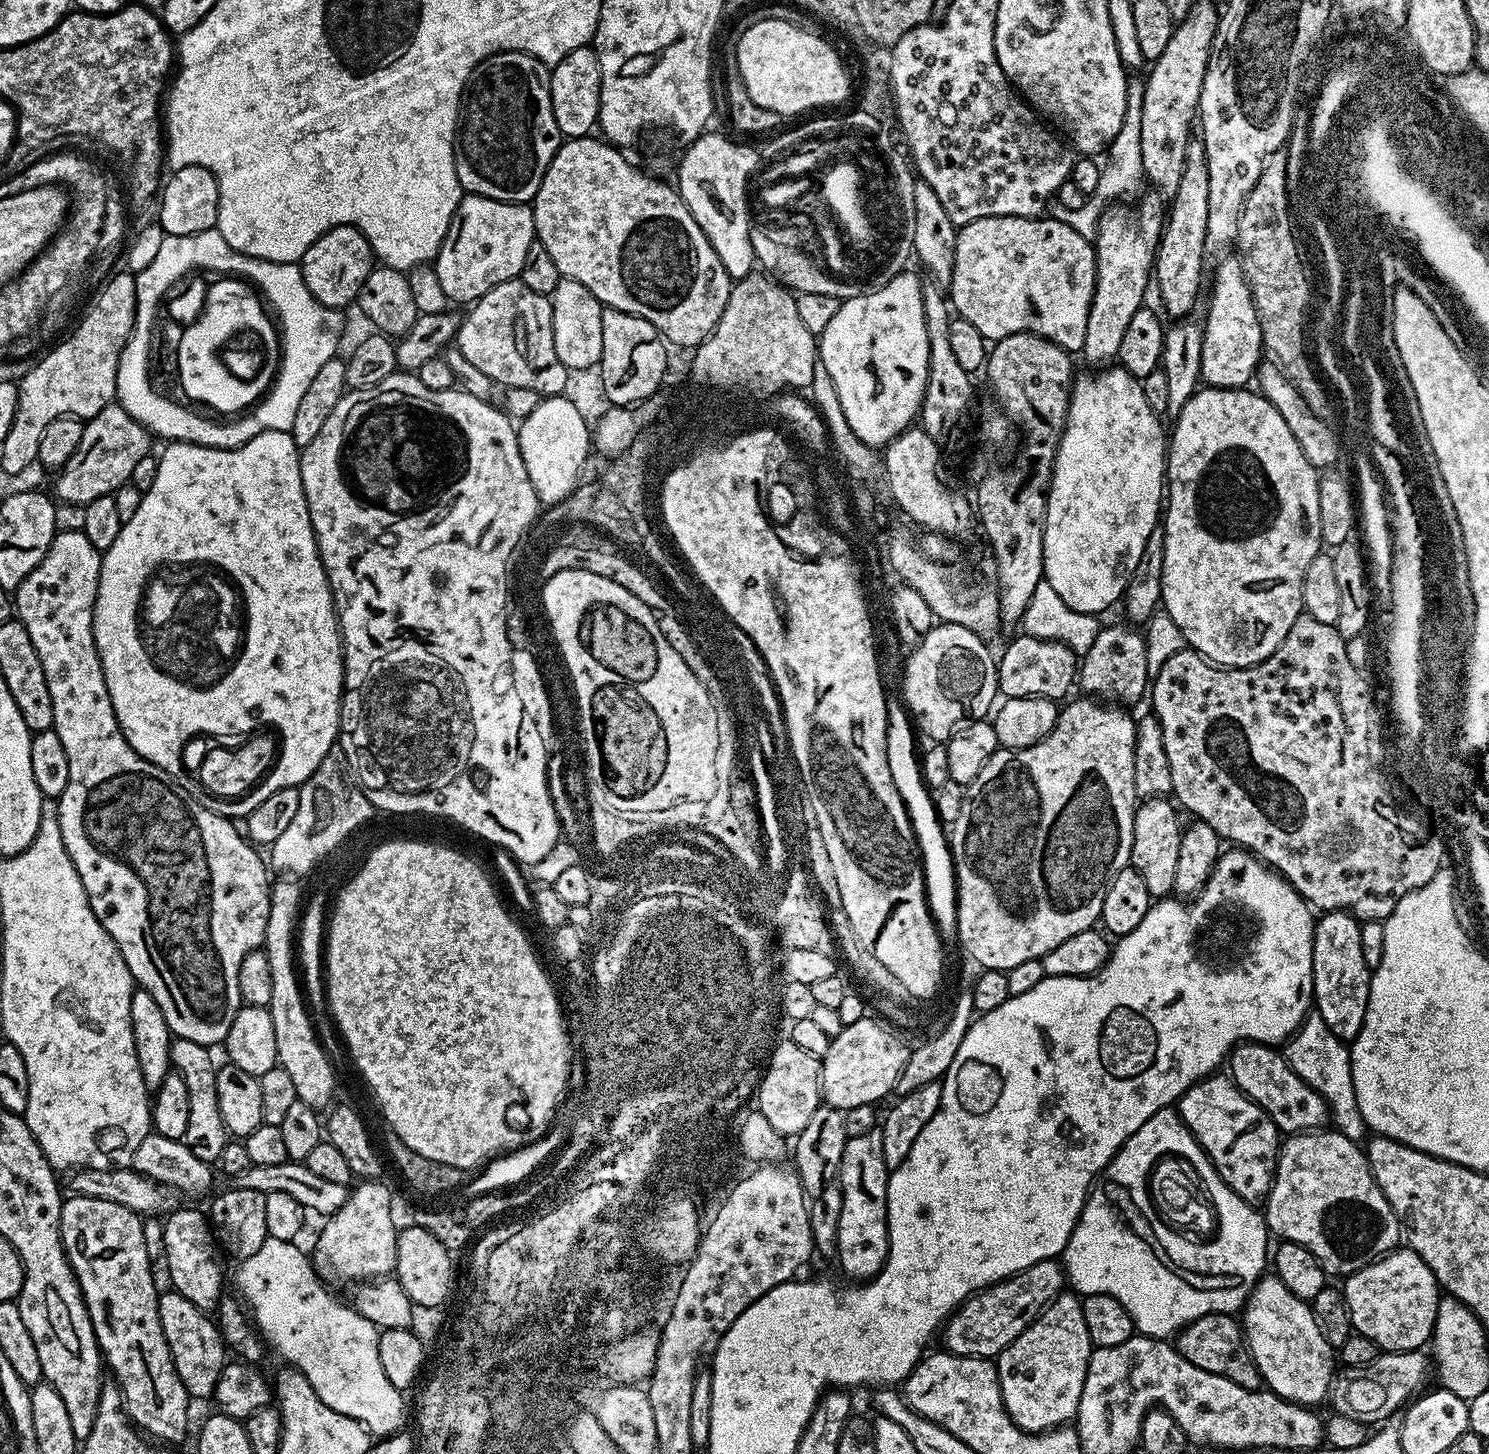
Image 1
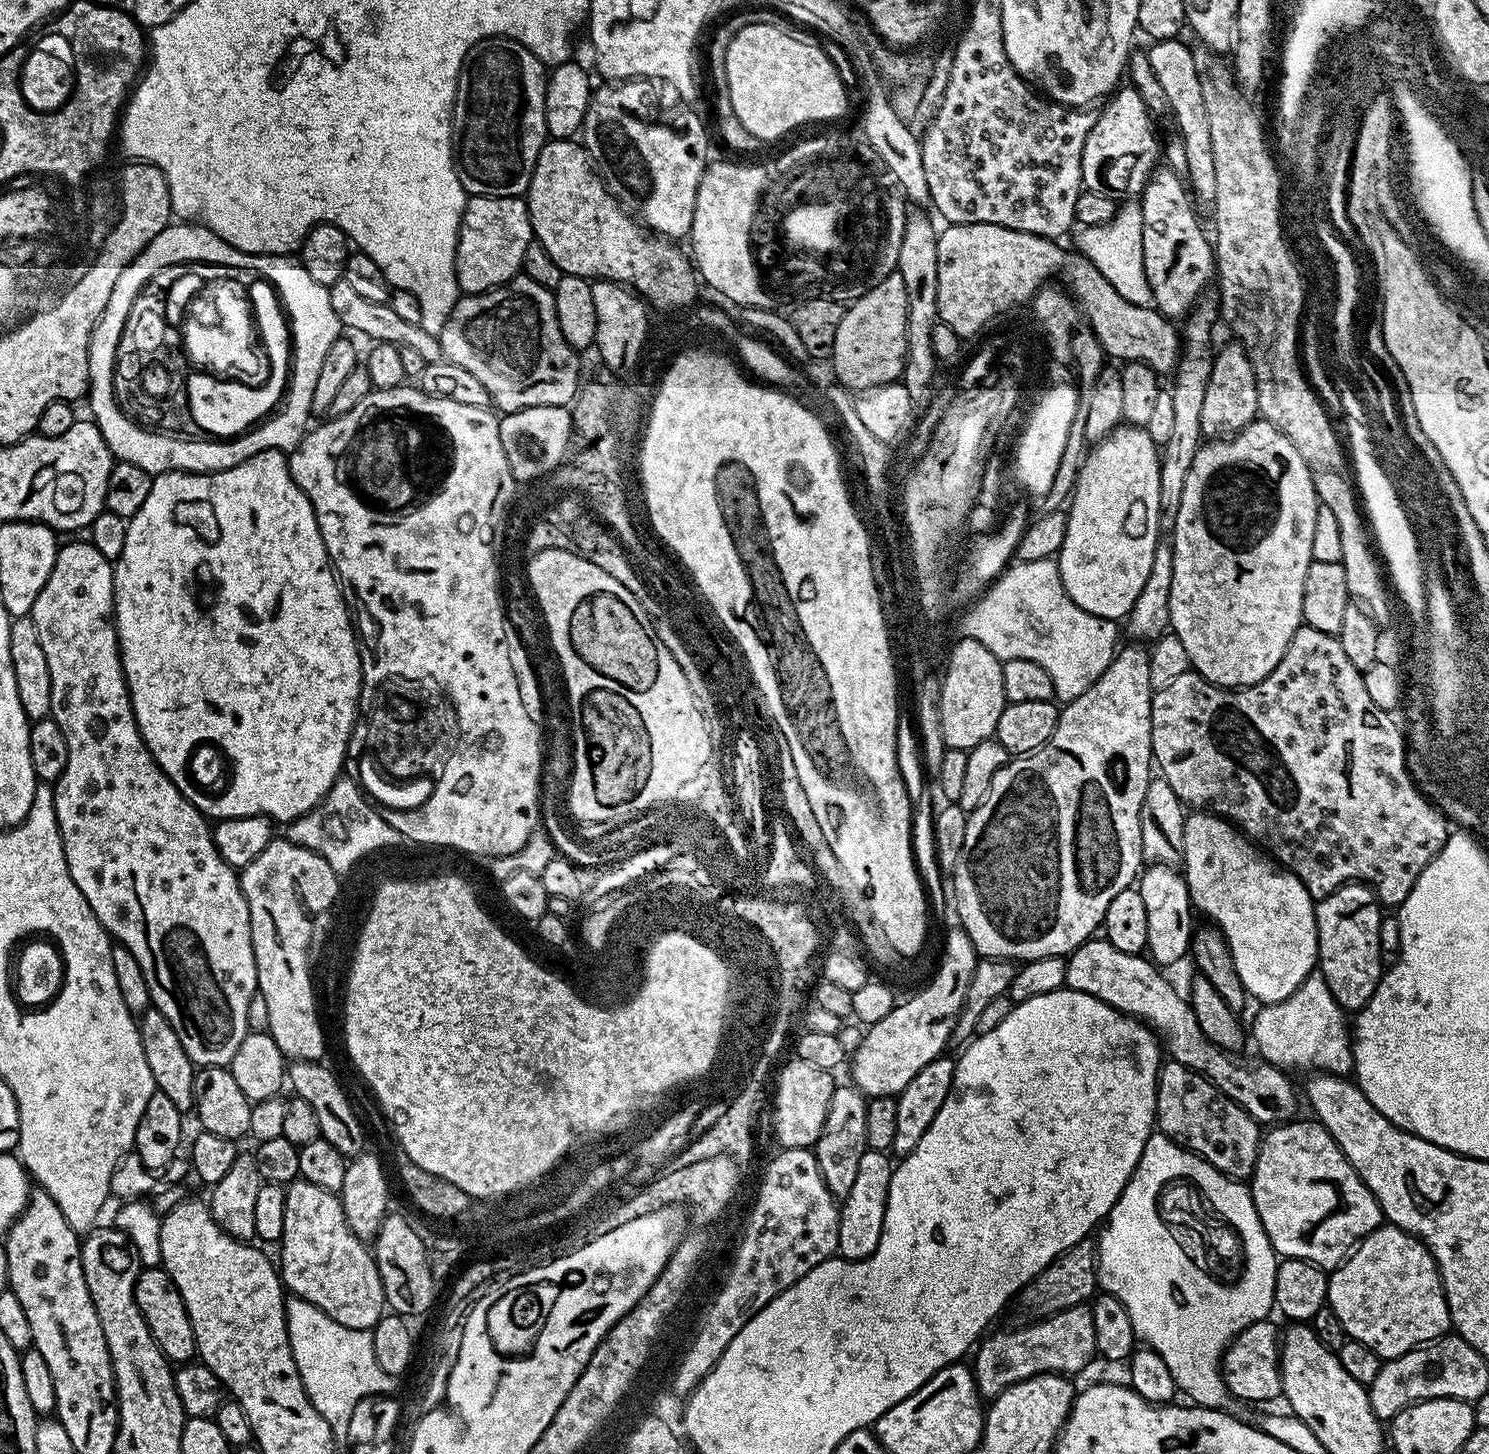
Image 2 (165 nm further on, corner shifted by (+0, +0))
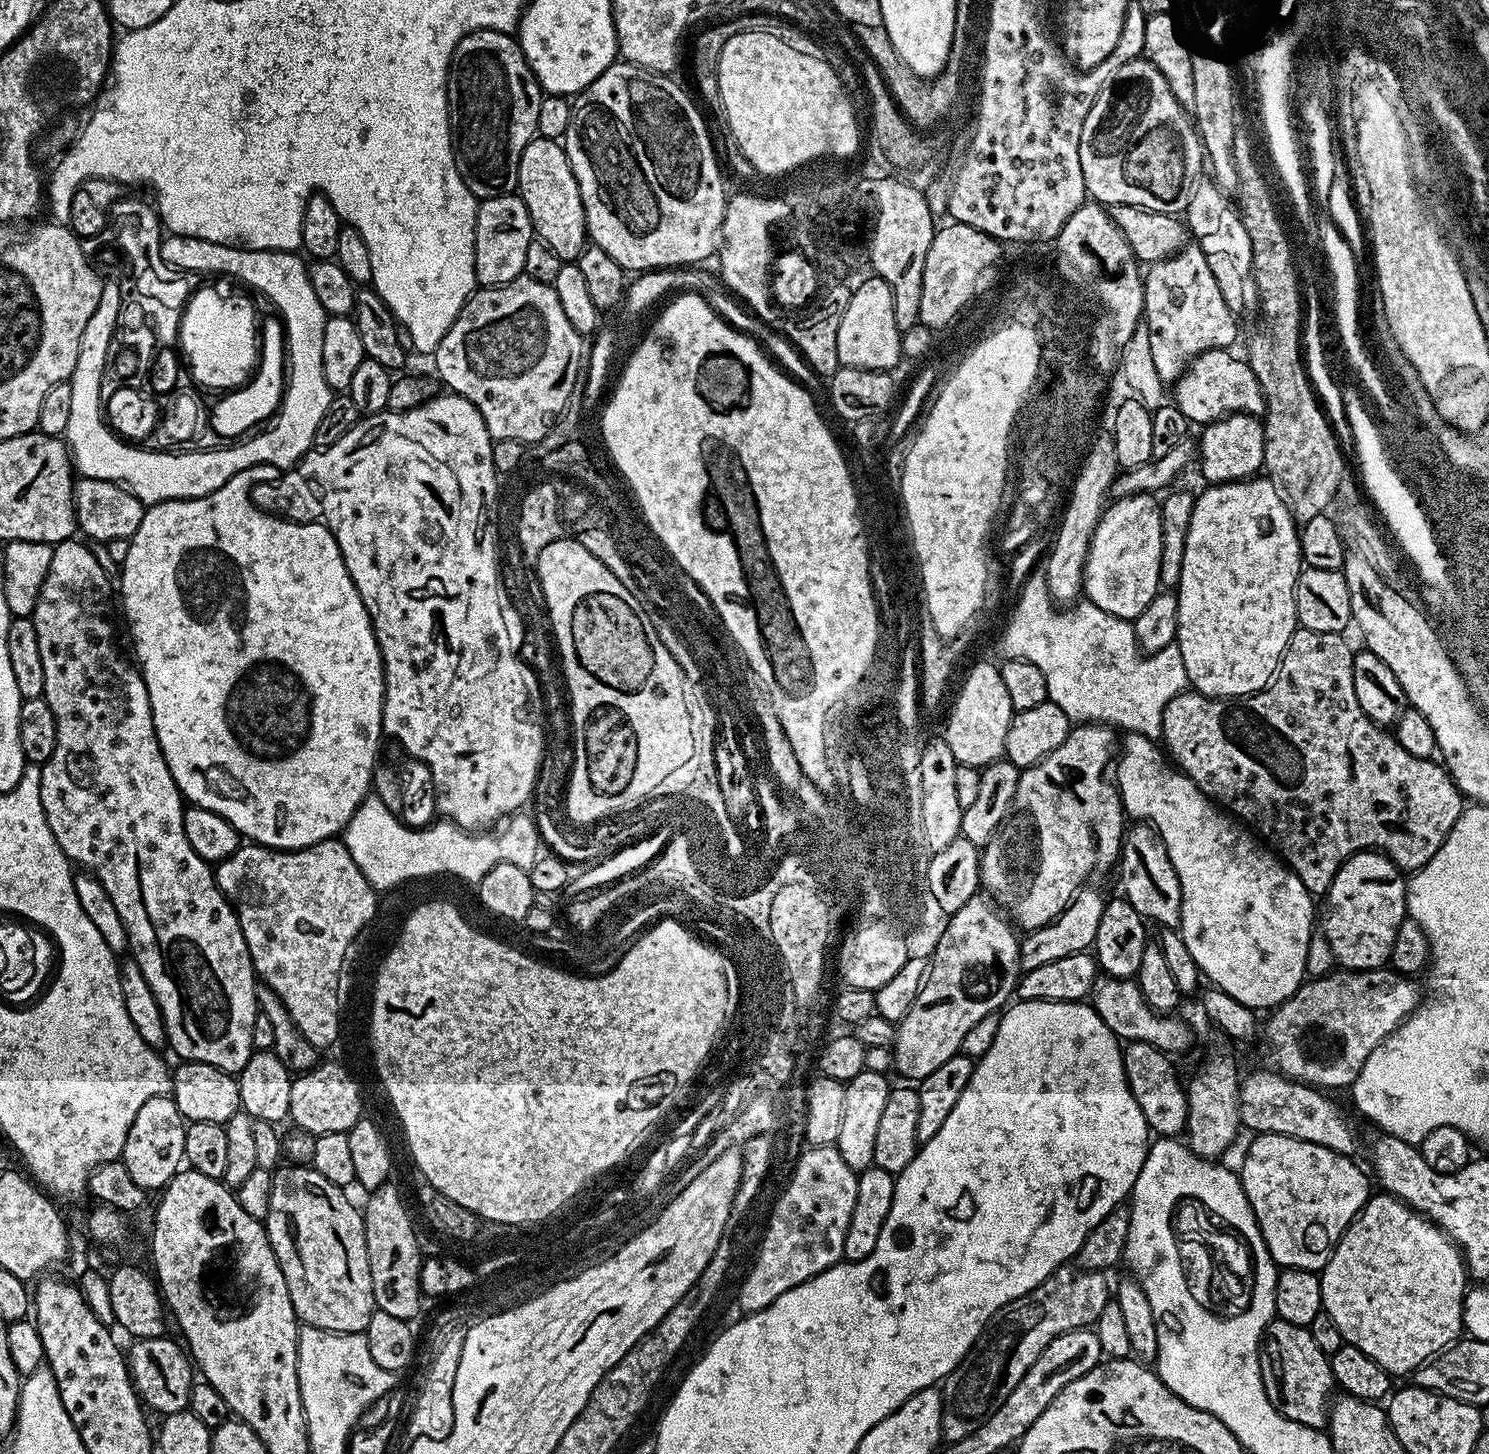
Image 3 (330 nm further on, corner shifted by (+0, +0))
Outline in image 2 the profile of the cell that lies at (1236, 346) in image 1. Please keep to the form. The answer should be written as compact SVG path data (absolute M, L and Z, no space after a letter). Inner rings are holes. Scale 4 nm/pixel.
M1231 342L1215 353L1210 382L1206 386L1206 399L1202 402L1202 430L1204 438L1227 438L1241 432L1258 416L1258 390L1256 375L1244 347Z

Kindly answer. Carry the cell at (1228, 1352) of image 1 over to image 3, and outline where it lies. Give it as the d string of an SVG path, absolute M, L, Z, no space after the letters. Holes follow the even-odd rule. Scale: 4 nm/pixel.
M1273 1318L1264 1331L1264 1339L1260 1349L1260 1373L1268 1401L1286 1417L1287 1420L1298 1422L1307 1428L1323 1429L1330 1420L1330 1399L1328 1395L1334 1392L1332 1365L1330 1358L1322 1350L1318 1350L1318 1342L1310 1334L1308 1328L1294 1326L1294 1322L1286 1322Z

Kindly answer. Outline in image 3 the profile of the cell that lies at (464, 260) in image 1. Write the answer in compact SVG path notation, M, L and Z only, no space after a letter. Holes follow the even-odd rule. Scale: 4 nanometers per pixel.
M518 194L495 196L480 200L476 210L476 237L474 238L474 266L477 285L497 288L514 282L524 275L526 246L534 238L532 219Z

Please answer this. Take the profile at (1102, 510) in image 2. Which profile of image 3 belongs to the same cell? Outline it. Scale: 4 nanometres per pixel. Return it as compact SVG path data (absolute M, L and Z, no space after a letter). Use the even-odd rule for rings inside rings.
M1143 492L1109 503L1090 538L1084 563L1083 595L1108 614L1133 621L1161 591L1161 562L1162 522L1157 497Z

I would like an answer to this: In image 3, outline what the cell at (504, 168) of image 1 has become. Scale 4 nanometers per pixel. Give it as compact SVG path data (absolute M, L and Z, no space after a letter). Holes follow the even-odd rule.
M471 32L466 38L462 38L462 42L458 42L448 67L448 121L452 131L452 152L456 155L456 169L462 178L462 182L466 182L466 186L480 200L489 200L495 196L511 196L517 191L518 162L522 158L522 150L526 150L526 146L537 135L536 127L538 126L538 110L540 109L541 99L541 86L536 81L535 74L530 70L530 66L524 57L524 51L521 50L515 35L507 32Z

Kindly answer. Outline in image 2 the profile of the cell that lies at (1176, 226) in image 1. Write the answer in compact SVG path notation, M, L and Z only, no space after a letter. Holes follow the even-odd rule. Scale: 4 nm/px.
M1183 39L1157 40L1147 49L1150 67L1162 85L1166 98L1170 101L1171 119L1176 120L1180 131L1179 147L1186 154L1186 180L1195 195L1208 206L1215 205L1218 194L1218 178L1214 167L1214 145L1210 142L1210 117L1206 114L1206 101L1202 99L1202 82L1198 82L1198 70L1194 70L1192 48L1183 44Z

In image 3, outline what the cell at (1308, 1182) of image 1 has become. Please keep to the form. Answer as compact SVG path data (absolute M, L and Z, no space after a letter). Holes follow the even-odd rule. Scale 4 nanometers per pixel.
M1269 1132L1253 1135L1251 1139L1252 1145L1238 1167L1238 1175L1268 1253L1281 1269L1301 1268L1319 1273L1328 1265L1333 1248L1369 1198L1370 1189L1363 1170L1355 1164L1352 1156L1344 1156L1314 1142Z

